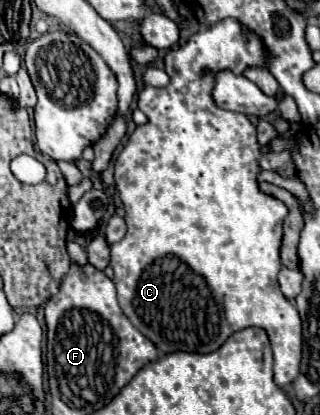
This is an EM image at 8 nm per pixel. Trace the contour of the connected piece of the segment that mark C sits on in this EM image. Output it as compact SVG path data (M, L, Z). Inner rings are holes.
M224 19L224 21L216 23L210 29L200 29L198 33L190 35L190 39L184 45L170 49L166 53L166 57L164 57L164 65L166 65L164 69L166 69L166 73L170 77L170 83L166 87L150 87L150 85L146 85L138 93L138 109L146 113L148 123L138 125L132 131L126 147L122 149L122 153L118 155L118 159L114 163L114 179L116 179L116 187L118 187L122 203L124 203L124 209L126 209L126 217L124 219L126 219L126 225L128 225L128 231L126 231L124 239L110 245L110 249L112 249L110 265L114 269L114 283L116 283L116 289L118 289L120 307L124 311L124 315L132 321L132 325L136 325L136 329L142 331L162 353L172 353L172 351L210 353L210 351L216 351L224 343L224 323L228 323L234 333L240 331L240 329L246 329L246 327L254 327L254 325L262 327L262 329L266 329L266 333L270 337L272 351L274 351L274 381L280 387L284 387L284 385L288 385L288 383L292 383L296 379L302 358L302 320L300 315L298 315L298 311L296 311L296 307L282 295L280 285L278 285L278 273L280 273L280 267L282 267L282 263L280 263L280 237L282 237L284 217L288 215L288 209L286 209L286 205L280 199L264 193L258 187L258 173L260 173L260 163L258 161L260 161L262 153L266 151L266 147L258 143L256 127L248 121L246 115L234 113L234 111L224 111L212 99L216 73L232 71L234 75L242 75L244 69L250 67L250 65L257 65L267 69L264 47L260 45L260 39L254 33L248 33L246 29L242 33L242 29L240 29L240 25L236 21Z

